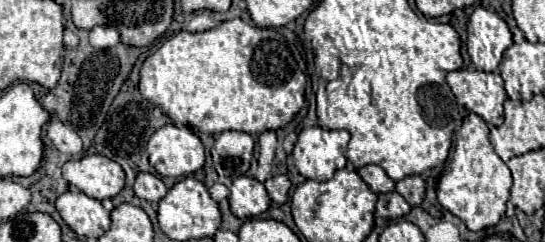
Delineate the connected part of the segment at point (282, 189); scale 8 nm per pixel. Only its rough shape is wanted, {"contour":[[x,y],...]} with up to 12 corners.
{"contour":[[286,176],[264,182],[274,206],[288,200],[290,182]]}

